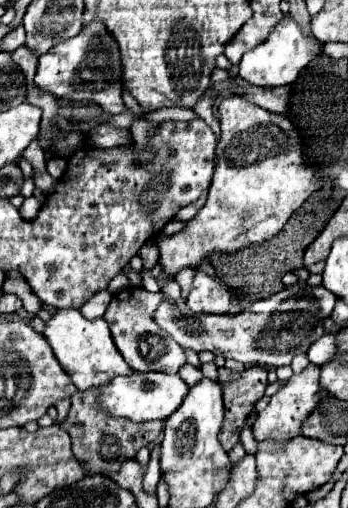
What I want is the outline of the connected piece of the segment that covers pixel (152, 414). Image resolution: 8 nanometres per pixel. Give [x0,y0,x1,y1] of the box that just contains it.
[94,372,188,422]

